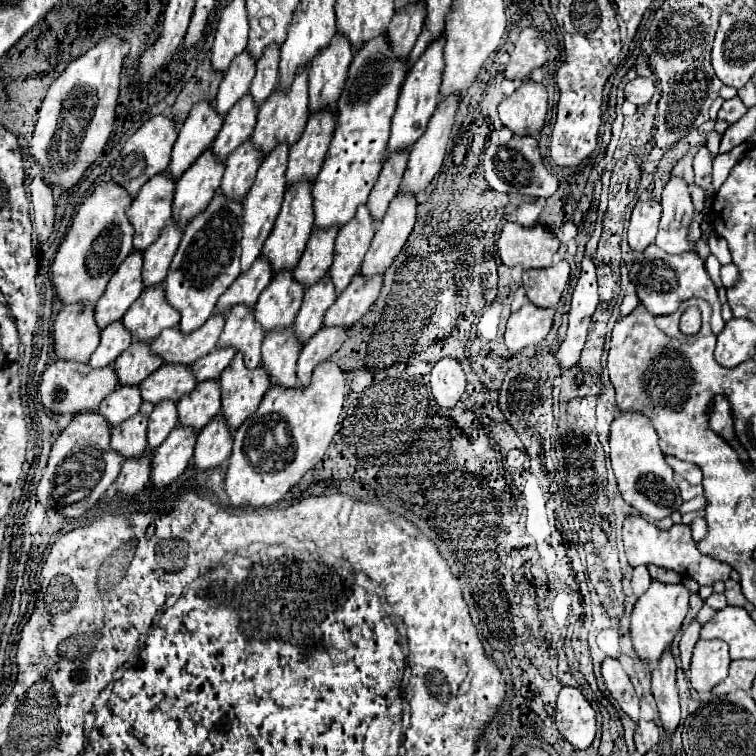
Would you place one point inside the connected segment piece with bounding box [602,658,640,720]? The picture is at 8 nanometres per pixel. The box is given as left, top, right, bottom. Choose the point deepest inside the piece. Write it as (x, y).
(617, 681)

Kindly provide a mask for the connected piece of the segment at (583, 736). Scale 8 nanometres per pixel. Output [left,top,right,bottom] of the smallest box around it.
[554,686,596,750]

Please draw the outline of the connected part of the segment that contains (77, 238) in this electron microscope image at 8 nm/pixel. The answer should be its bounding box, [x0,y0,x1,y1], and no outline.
[52,180,134,304]

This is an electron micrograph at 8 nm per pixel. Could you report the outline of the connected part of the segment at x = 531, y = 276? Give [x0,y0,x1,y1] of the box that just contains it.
[524,260,570,308]

